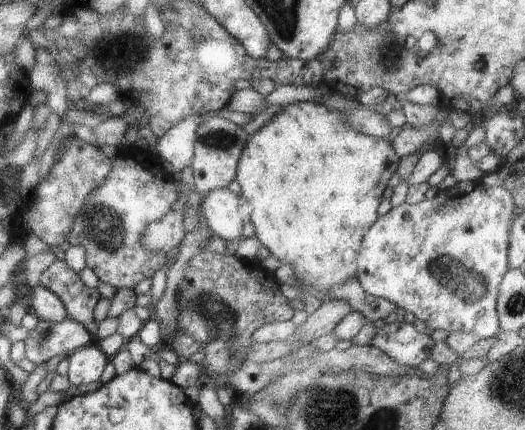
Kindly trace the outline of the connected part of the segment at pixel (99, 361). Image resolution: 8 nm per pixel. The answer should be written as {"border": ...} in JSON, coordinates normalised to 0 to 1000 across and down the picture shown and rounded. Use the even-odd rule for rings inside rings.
{"border":[[[183,795],[137,819],[130,837],[130,886],[145,898],[187,886],[198,853],[206,849],[206,830]]]}

